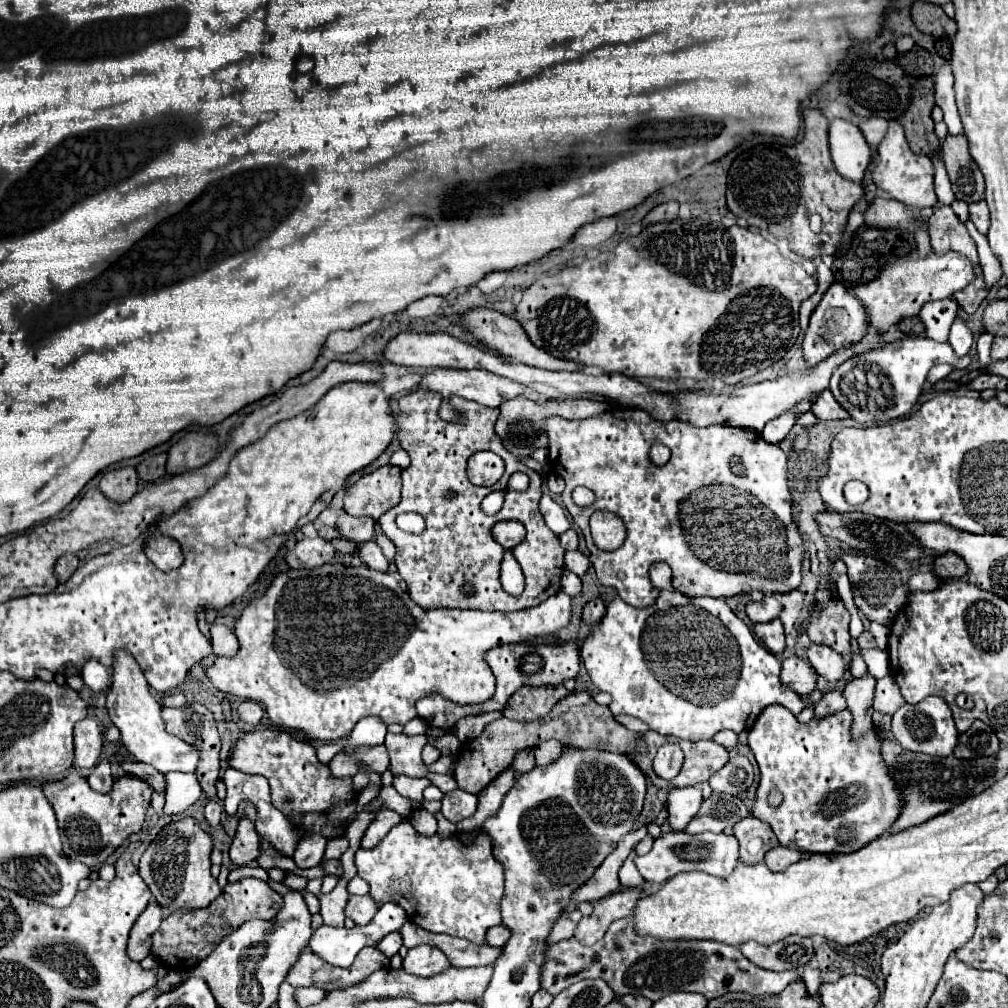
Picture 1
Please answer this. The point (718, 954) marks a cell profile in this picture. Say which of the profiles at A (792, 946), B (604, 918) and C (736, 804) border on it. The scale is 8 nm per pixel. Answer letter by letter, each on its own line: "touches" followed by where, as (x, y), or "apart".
A: touches (761, 966)
B: touches (604, 933)
C: apart

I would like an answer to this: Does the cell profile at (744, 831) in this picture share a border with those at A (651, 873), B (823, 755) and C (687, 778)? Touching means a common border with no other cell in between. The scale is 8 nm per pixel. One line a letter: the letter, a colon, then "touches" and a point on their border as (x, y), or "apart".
A: touches (738, 846)
B: touches (770, 827)
C: apart

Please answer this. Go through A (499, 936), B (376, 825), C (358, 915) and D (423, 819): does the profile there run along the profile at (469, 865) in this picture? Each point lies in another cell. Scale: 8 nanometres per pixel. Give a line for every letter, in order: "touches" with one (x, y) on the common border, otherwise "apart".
A: touches (488, 929)
B: touches (384, 836)
C: touches (373, 900)
D: touches (418, 831)

